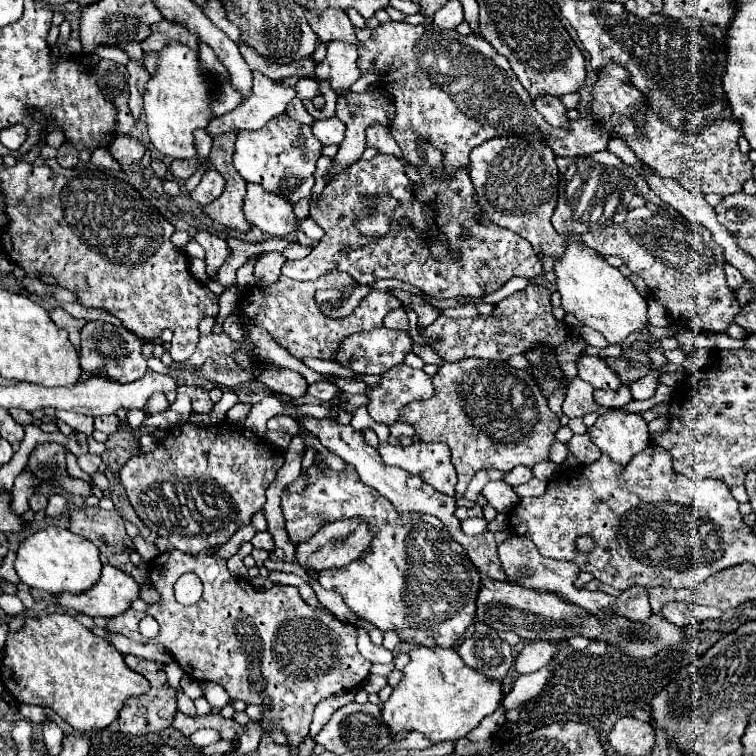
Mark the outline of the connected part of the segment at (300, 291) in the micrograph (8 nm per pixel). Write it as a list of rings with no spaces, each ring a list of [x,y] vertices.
[[[333,271],[316,281],[292,281],[288,277],[280,277],[278,283],[272,287],[250,287],[242,295],[242,309],[246,311],[246,319],[268,329],[268,333],[284,347],[290,355],[296,359],[304,357],[318,357],[318,359],[332,359],[334,349],[340,345],[340,341],[352,333],[370,331],[382,327],[382,319],[388,311],[402,307],[402,303],[388,291],[370,291],[368,297],[360,301],[360,305],[342,319],[330,319],[320,313],[314,301],[314,293],[318,290],[339,289],[343,290],[343,284],[349,284],[352,277],[345,272]]]

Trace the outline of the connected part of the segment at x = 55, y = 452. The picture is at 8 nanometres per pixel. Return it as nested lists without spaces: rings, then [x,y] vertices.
[[[58,443],[36,445],[36,449],[30,453],[30,461],[28,461],[26,469],[36,473],[36,477],[42,483],[52,479],[52,481],[56,481],[58,485],[62,485],[66,491],[70,491],[74,495],[80,495],[80,497],[92,495],[88,483],[68,475],[66,459],[64,459],[64,449]]]

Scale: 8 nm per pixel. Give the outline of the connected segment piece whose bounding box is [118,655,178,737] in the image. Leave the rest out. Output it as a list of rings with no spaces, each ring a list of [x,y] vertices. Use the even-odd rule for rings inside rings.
[[[124,655],[124,663],[126,663],[130,669],[134,669],[136,673],[140,673],[142,677],[146,677],[146,679],[150,681],[152,689],[150,689],[144,697],[136,697],[136,699],[132,699],[132,701],[126,701],[126,705],[122,707],[120,717],[118,717],[120,731],[126,733],[126,735],[138,737],[138,735],[148,735],[148,733],[160,733],[162,729],[170,727],[170,725],[172,725],[172,719],[174,719],[174,713],[178,711],[178,707],[176,707],[178,691],[168,685],[164,665],[158,663],[158,661],[140,659],[140,657],[134,657],[134,655]]]

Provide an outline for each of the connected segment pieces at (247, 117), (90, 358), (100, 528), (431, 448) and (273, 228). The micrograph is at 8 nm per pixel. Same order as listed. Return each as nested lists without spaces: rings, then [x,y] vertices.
[[[252,71],[252,75],[254,75],[252,97],[248,97],[234,111],[220,117],[212,117],[206,127],[206,133],[210,137],[260,129],[272,117],[284,113],[286,105],[296,97],[296,91],[292,87],[276,85],[272,79],[262,75],[260,71]]]
[[[90,321],[82,329],[82,349],[80,349],[80,367],[88,373],[108,373],[118,383],[130,383],[146,375],[146,359],[142,357],[142,339],[130,333],[128,329],[100,325]]]
[[[78,507],[70,509],[68,515],[70,515],[70,531],[90,539],[100,549],[100,561],[104,565],[114,565],[116,569],[132,575],[140,585],[148,581],[148,571],[142,571],[130,563],[130,553],[134,551],[134,545],[124,529],[124,519],[116,511],[104,511],[100,507]]]
[[[416,441],[410,447],[380,443],[378,451],[386,465],[396,465],[408,473],[420,475],[424,483],[432,485],[440,493],[456,493],[456,469],[450,461],[450,449],[444,443]]]
[[[248,183],[246,189],[244,213],[250,225],[276,237],[286,237],[288,233],[296,231],[294,205],[288,203],[288,199],[268,193],[256,183]]]

